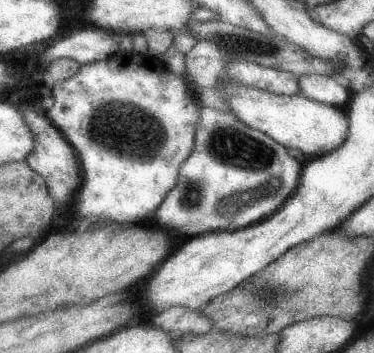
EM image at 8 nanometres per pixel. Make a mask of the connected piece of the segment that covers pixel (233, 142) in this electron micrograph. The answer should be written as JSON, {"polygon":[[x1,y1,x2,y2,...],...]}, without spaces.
{"polygon":[[199,95,199,106,199,122,194,136,194,149,188,158,180,164,176,183,154,212,155,218,151,224,165,231,170,230,170,232,178,232,178,234,194,234,194,236,197,236,208,232,237,230,238,228,255,224,270,217,276,210,279,210,279,207,285,202,285,199,295,191,296,186,298,186,298,181,300,180,300,168,302,168,302,166,288,154,288,149,272,140,272,138,269,138,266,134,249,128,246,124,240,122,240,120,224,106,208,101,203,95]]}

